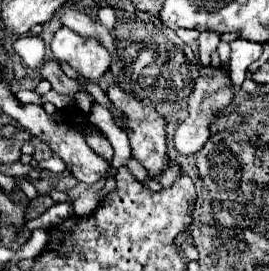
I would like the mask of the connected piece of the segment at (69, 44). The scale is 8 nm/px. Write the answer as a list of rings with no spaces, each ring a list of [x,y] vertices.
[[[68,27],[58,29],[52,39],[52,51],[58,61],[68,63],[88,81],[98,81],[110,67],[110,53],[98,39],[80,37]]]

